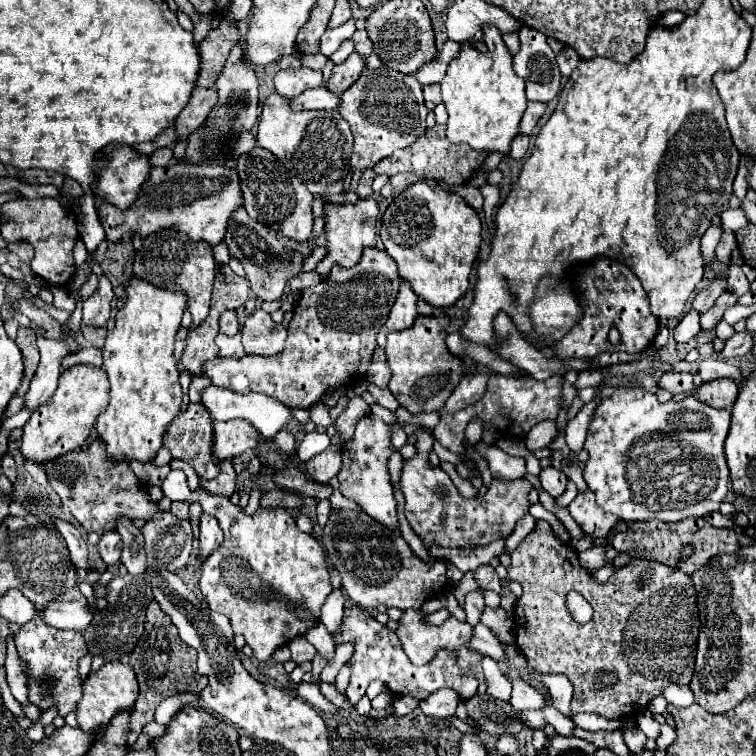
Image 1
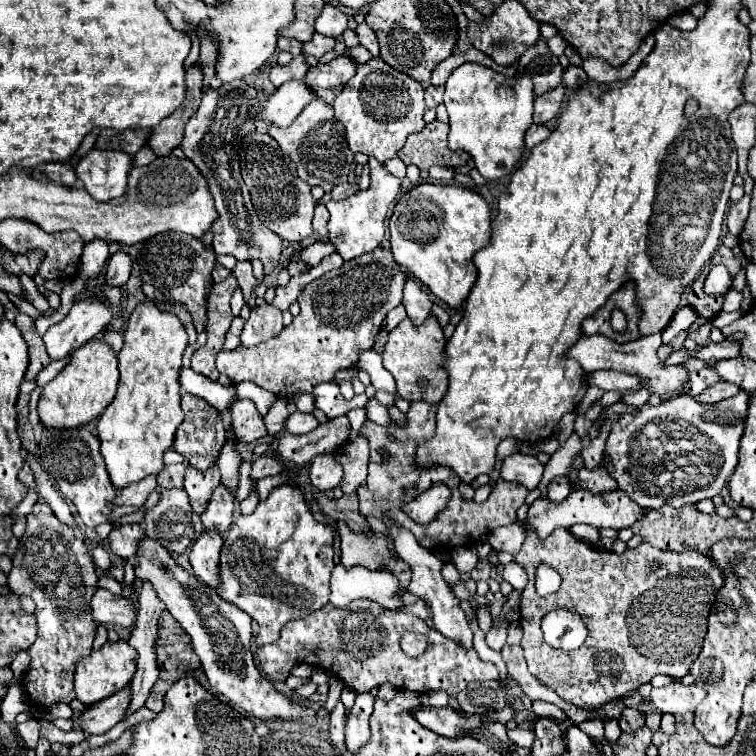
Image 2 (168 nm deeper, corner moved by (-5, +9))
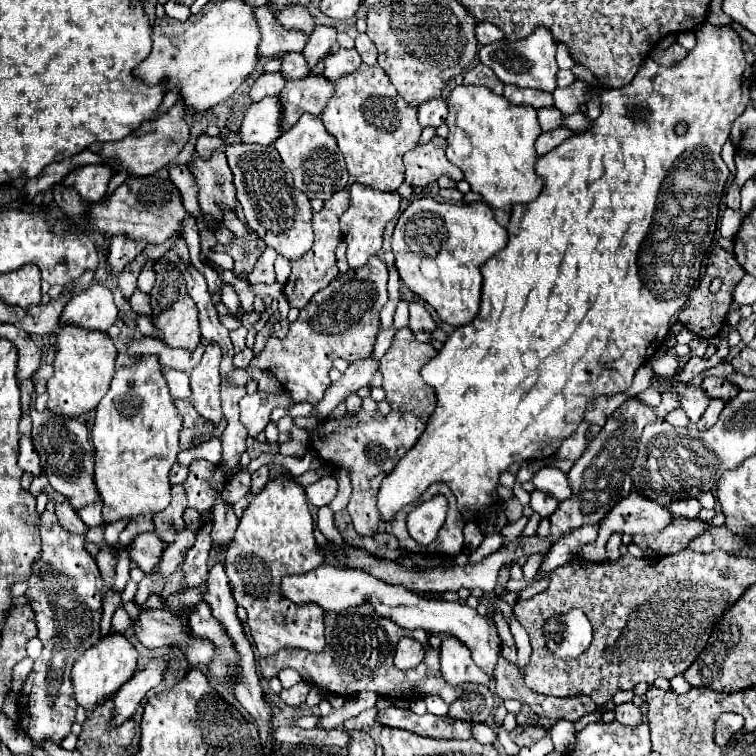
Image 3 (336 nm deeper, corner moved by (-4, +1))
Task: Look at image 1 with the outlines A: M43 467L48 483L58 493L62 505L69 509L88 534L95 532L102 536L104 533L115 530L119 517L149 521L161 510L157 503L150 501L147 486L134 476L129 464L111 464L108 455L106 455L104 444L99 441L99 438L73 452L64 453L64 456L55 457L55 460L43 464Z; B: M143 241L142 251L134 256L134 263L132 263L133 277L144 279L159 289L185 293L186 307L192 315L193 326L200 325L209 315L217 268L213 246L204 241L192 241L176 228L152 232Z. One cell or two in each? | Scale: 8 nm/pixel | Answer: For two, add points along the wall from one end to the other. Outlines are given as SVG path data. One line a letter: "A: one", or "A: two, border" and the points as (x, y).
A: one
B: one

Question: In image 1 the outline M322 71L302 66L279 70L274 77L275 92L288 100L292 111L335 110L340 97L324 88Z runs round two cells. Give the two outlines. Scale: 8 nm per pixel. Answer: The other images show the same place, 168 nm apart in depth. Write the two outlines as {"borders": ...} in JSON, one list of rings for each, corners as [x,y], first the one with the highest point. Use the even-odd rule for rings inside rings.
{"borders":[[[[302,66],[298,69],[279,70],[274,77],[275,92],[279,97],[290,98],[311,88],[323,86],[322,71]]],[[[324,86],[307,89],[287,100],[292,111],[331,111],[340,104],[339,95],[328,91]]]]}

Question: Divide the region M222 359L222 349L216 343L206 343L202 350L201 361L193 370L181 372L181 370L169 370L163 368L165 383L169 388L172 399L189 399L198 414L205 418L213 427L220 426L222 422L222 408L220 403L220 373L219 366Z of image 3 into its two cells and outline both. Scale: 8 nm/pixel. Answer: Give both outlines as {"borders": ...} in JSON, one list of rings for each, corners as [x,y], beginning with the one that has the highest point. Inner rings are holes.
{"borders":[[[[206,343],[198,366],[189,371],[192,406],[213,427],[222,422],[220,403],[220,373],[222,349],[216,343]]],[[[163,368],[162,374],[172,399],[189,399],[191,397],[189,373],[187,371],[181,372],[181,370]]]]}

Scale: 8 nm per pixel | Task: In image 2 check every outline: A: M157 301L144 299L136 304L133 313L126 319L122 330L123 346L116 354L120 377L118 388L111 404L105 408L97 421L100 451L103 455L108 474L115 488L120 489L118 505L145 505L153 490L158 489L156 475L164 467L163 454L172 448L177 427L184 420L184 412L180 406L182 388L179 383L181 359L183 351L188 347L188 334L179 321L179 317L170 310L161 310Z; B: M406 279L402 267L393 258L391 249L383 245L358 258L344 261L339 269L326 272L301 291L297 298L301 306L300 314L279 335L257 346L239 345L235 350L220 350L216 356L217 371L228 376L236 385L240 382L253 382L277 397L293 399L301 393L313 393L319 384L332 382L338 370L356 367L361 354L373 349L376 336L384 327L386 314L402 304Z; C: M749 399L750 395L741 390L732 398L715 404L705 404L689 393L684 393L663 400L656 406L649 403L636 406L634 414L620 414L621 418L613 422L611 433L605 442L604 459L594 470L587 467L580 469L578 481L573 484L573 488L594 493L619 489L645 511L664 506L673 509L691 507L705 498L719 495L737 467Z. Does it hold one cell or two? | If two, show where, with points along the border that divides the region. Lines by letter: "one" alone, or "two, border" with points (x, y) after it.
A: two, border (155, 475), (149, 474), (120, 489)
B: one
C: two, border (605, 458), (604, 470), (616, 488)

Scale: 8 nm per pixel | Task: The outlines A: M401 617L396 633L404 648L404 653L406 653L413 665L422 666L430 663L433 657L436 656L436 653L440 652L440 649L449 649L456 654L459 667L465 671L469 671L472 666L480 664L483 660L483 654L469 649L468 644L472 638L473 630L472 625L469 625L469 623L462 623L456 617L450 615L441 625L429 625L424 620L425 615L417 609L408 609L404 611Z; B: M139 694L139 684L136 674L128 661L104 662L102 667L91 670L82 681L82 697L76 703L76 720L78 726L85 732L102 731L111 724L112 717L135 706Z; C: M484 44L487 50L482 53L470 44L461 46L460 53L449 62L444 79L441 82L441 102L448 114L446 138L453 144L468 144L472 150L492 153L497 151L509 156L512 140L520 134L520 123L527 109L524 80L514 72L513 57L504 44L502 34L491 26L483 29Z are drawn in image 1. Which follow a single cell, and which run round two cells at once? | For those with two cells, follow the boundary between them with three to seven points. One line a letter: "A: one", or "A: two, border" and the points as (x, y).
A: one
B: one
C: one

